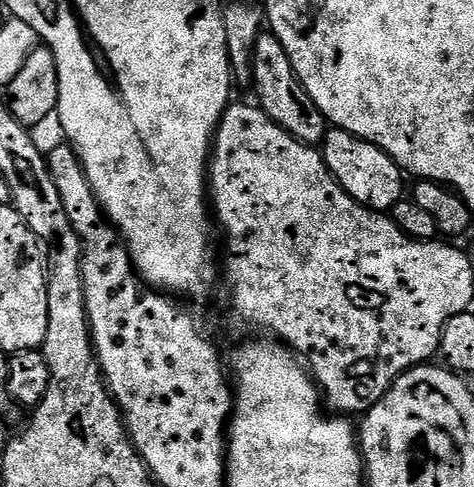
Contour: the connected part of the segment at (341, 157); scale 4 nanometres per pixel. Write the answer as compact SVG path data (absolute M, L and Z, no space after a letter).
M329 128L322 142L322 156L336 182L367 209L390 211L405 196L406 177L400 166L392 160L392 156L383 153L377 145L350 135L344 129Z

